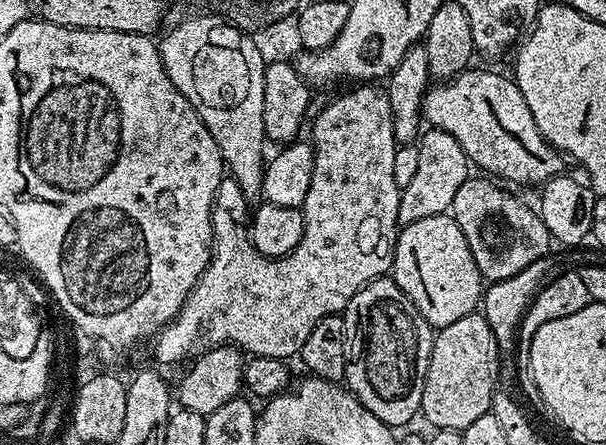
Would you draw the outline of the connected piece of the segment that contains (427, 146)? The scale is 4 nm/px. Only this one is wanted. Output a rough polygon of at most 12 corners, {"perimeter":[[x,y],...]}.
{"perimeter":[[425,128],[418,172],[400,191],[401,226],[448,213],[466,183],[462,143]]}

